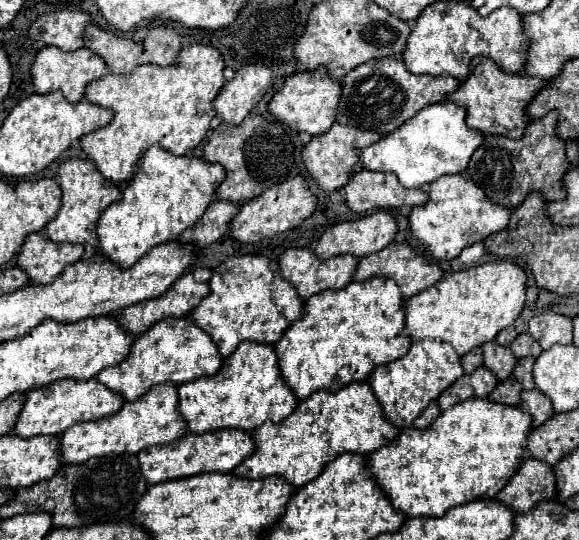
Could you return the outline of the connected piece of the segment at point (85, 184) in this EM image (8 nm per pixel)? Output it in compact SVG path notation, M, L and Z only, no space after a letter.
M80 157L66 159L64 163L60 163L56 179L62 189L62 205L56 213L56 219L48 221L48 225L44 227L46 237L52 239L54 243L70 241L70 243L96 247L96 221L110 203L120 199L120 187L114 185L112 189L112 185L96 169L96 165L90 159L80 159Z

